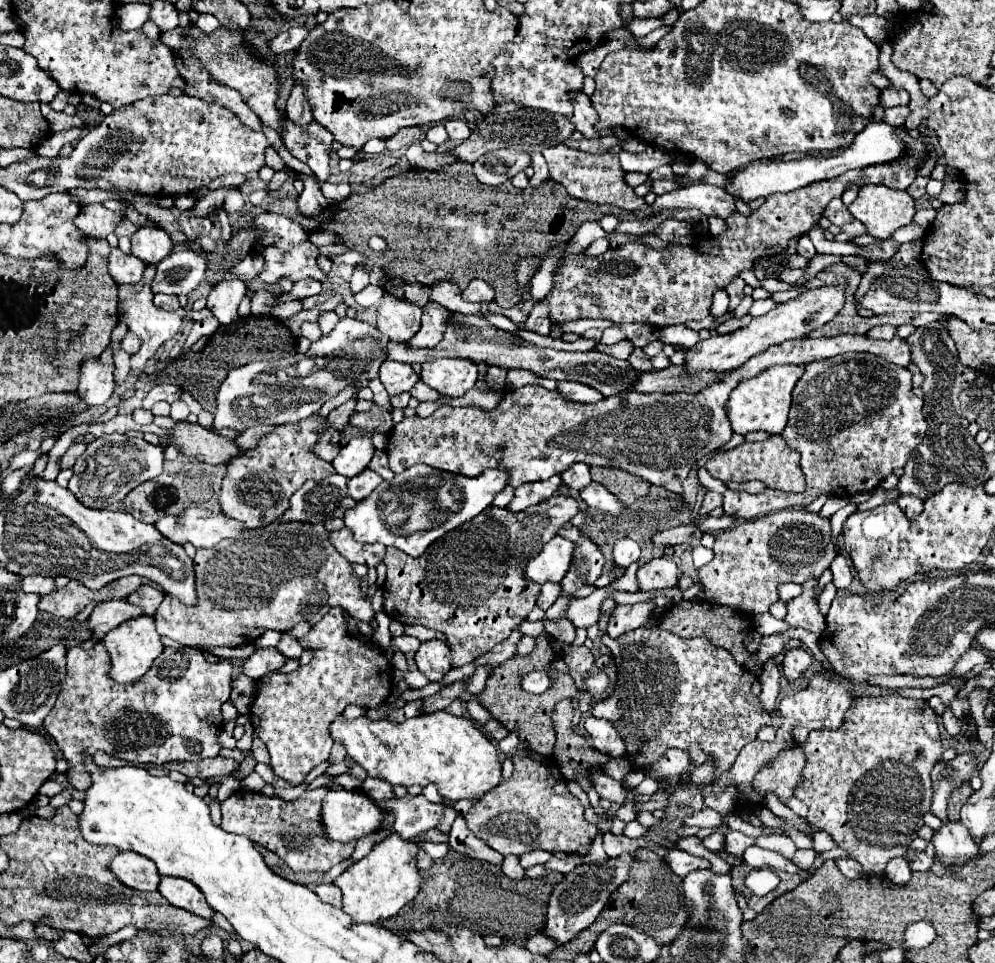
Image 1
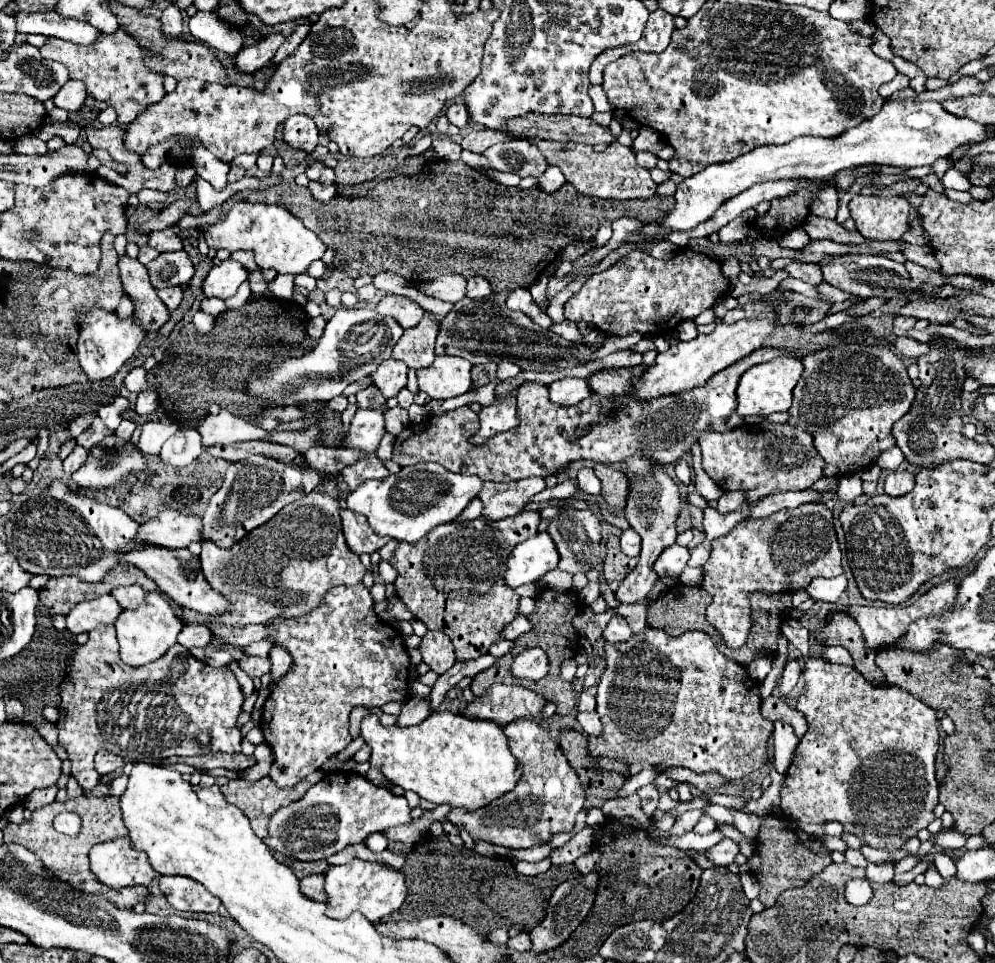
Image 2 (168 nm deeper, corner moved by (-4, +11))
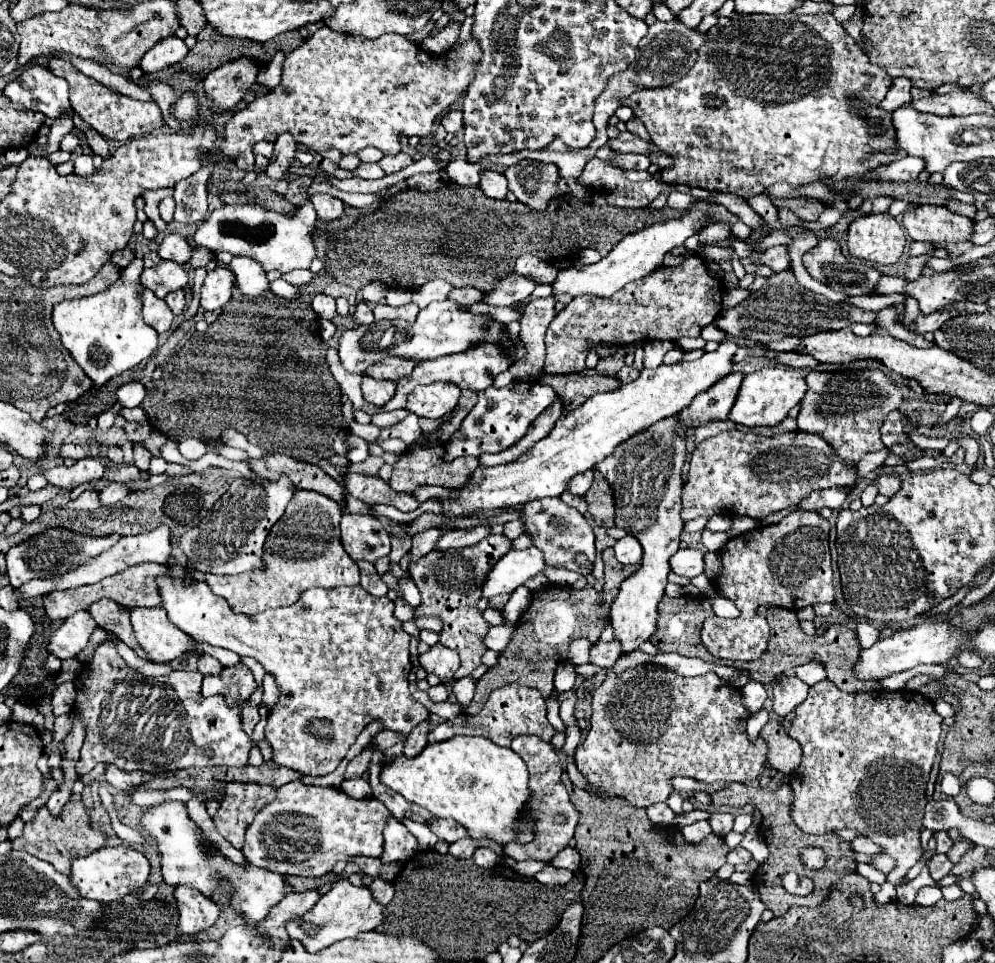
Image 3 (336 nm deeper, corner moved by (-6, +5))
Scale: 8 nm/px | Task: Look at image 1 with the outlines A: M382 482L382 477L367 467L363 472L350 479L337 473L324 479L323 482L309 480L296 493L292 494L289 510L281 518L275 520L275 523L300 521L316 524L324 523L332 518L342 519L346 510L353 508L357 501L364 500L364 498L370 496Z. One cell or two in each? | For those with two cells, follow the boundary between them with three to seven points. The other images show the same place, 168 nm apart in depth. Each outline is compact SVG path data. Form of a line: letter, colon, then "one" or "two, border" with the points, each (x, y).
A: two, border (348, 478), (346, 482), (347, 493), (356, 501)

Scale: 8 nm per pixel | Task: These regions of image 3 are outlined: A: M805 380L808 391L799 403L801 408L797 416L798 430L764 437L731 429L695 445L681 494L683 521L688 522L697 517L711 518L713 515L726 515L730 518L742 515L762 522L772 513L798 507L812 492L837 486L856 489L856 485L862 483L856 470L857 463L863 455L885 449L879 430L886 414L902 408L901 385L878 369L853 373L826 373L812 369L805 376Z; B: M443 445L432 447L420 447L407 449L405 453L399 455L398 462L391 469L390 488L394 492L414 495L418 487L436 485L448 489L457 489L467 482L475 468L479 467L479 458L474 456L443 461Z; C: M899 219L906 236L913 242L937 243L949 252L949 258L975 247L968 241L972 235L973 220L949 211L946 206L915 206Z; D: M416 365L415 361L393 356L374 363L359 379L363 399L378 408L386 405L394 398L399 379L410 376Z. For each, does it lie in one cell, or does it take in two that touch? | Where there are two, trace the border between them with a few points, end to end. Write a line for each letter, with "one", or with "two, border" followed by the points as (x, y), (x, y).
A: two, border (798, 430), (816, 432), (848, 464), (855, 467)
B: one
C: one
D: two, border (362, 376), (366, 375), (396, 382)

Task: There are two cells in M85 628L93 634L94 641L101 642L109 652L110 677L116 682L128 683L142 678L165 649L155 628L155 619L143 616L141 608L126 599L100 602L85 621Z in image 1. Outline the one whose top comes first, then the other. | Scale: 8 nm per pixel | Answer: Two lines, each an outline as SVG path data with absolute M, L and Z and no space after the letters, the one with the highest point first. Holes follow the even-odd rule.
M126 599L108 600L100 602L94 608L85 621L85 628L93 634L94 641L101 642L110 630L117 628L122 622L139 618L140 615L142 615L141 608Z
M140 615L139 618L122 622L120 626L105 634L101 644L109 652L110 677L116 682L128 683L142 678L153 666L153 662L163 654L165 646L155 628L155 619Z

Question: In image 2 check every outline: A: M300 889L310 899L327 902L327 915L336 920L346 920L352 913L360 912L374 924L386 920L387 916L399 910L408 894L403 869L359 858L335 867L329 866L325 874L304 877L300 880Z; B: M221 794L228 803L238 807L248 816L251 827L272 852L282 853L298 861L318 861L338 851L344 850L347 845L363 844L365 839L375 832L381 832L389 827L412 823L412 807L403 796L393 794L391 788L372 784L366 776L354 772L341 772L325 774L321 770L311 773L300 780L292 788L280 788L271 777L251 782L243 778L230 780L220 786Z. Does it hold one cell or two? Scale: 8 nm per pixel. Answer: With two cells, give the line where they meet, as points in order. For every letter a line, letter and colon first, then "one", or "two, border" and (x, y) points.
A: two, border (325, 874), (324, 889), (328, 897), (327, 901)
B: two, border (324, 775), (300, 798), (282, 806), (269, 819), (267, 826), (268, 835), (263, 839)

